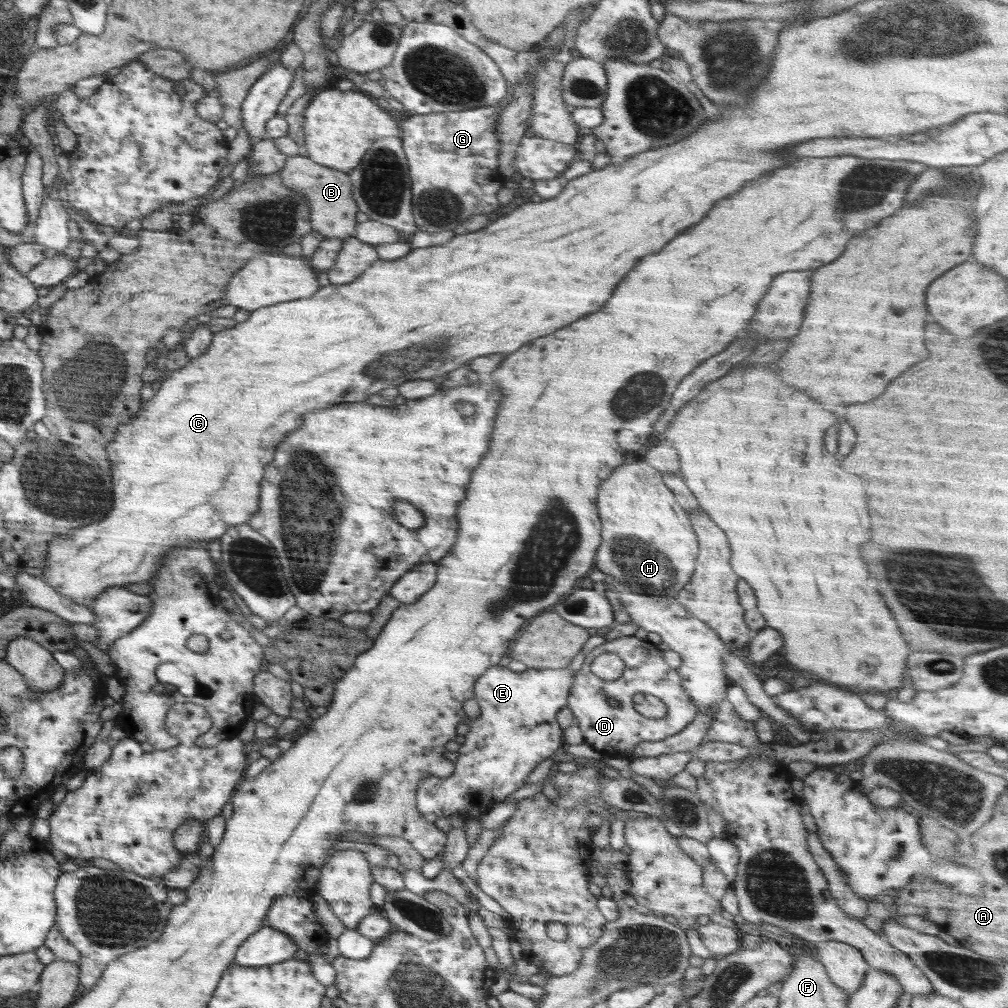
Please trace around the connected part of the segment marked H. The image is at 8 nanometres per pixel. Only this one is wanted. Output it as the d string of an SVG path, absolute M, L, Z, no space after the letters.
M645 461L621 464L600 483L596 508L602 522L602 544L596 551L594 569L622 581L630 587L632 593L674 600L694 572L698 542L684 510L676 504L672 492L664 486L662 474Z

